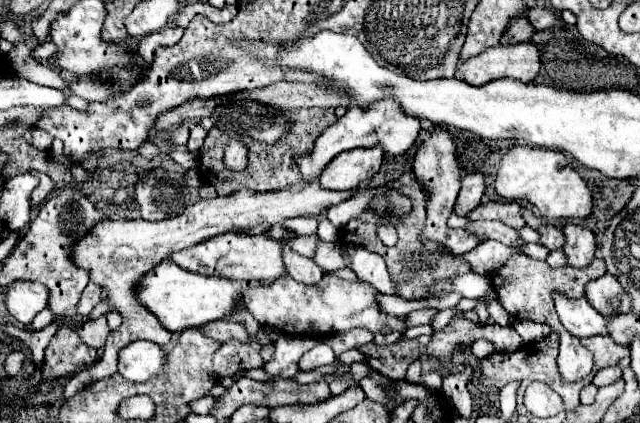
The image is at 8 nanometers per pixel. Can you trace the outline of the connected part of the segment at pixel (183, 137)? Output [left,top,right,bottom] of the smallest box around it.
[166,125,188,145]

